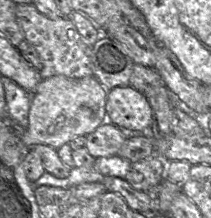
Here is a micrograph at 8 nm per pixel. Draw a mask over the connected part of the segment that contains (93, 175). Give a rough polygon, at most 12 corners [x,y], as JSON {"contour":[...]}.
{"contour":[[95,159],[92,167],[71,168],[66,178],[44,174],[32,184],[69,190],[102,183],[104,176],[125,179],[130,161]]}

